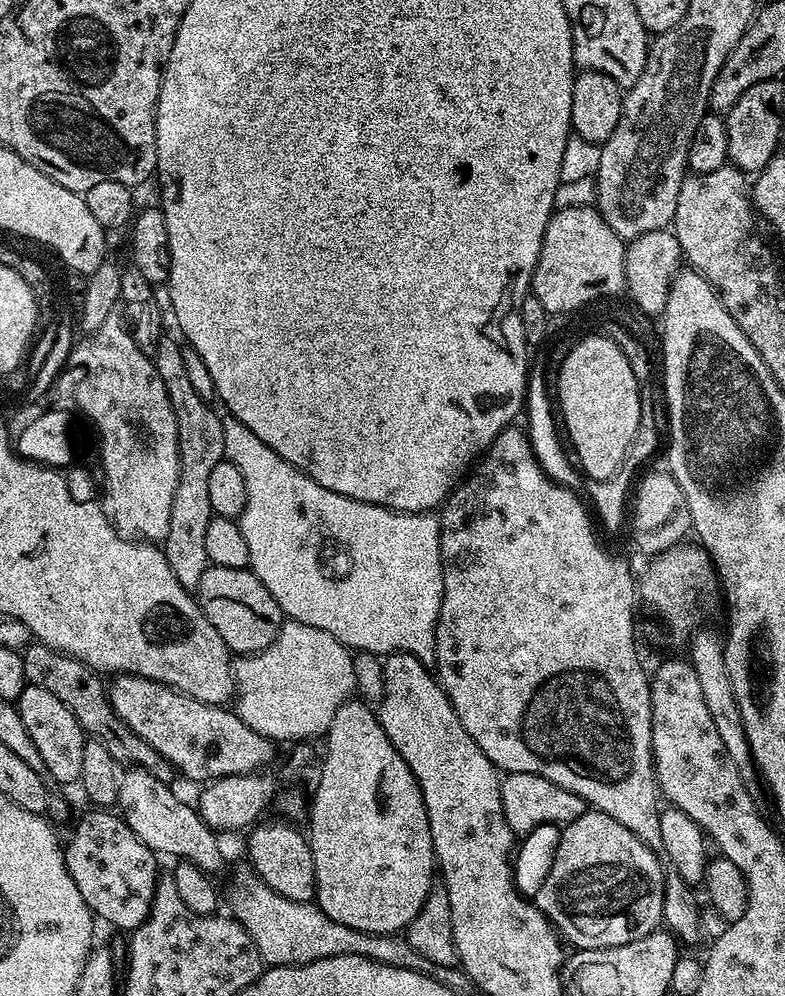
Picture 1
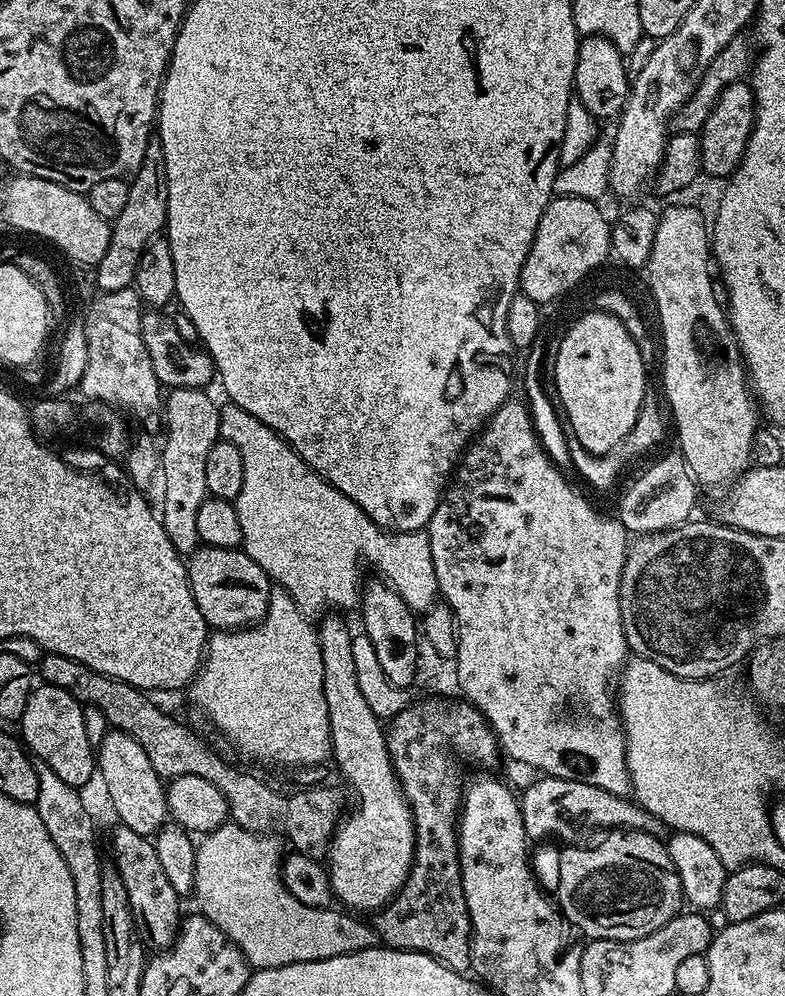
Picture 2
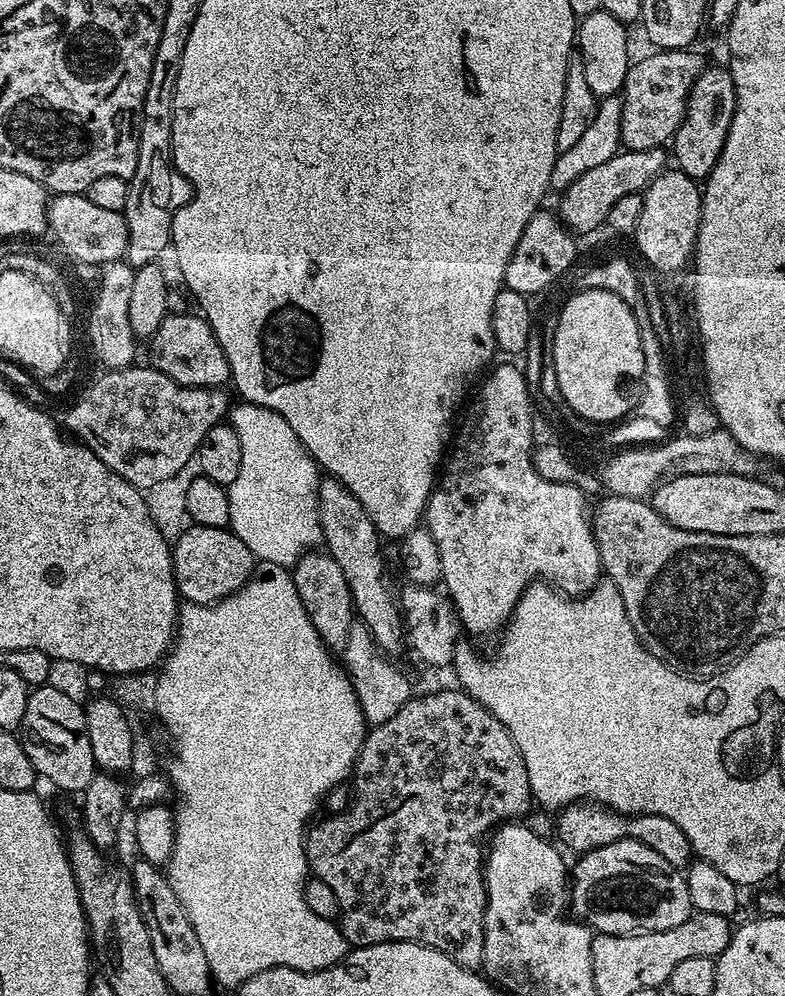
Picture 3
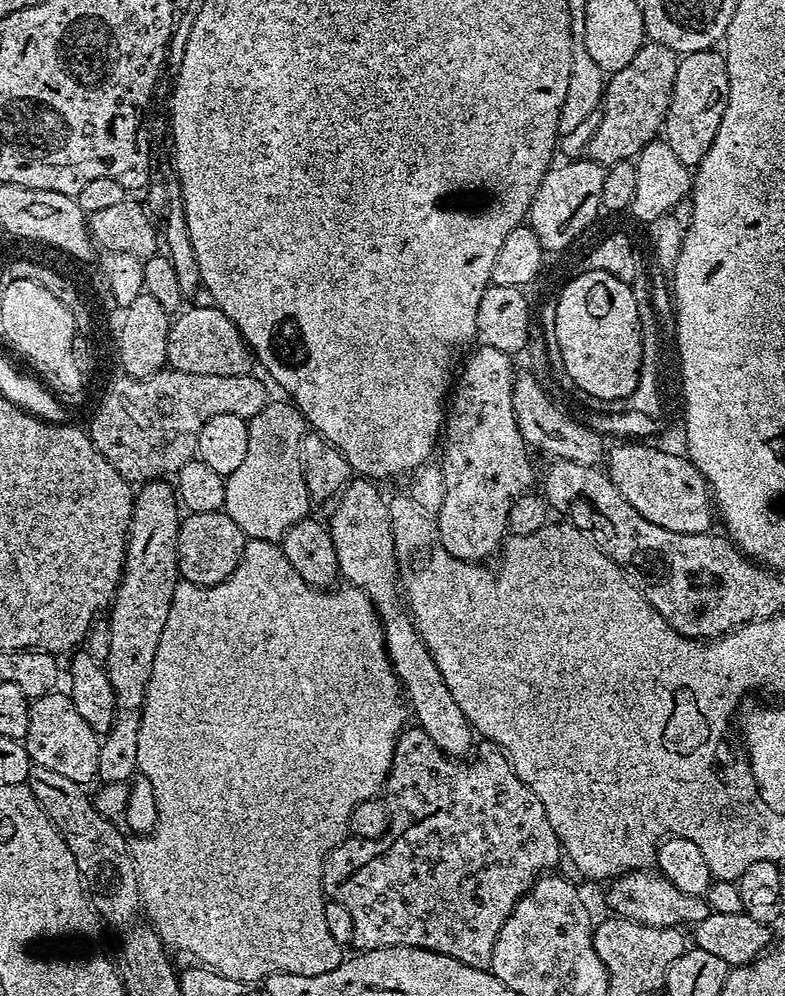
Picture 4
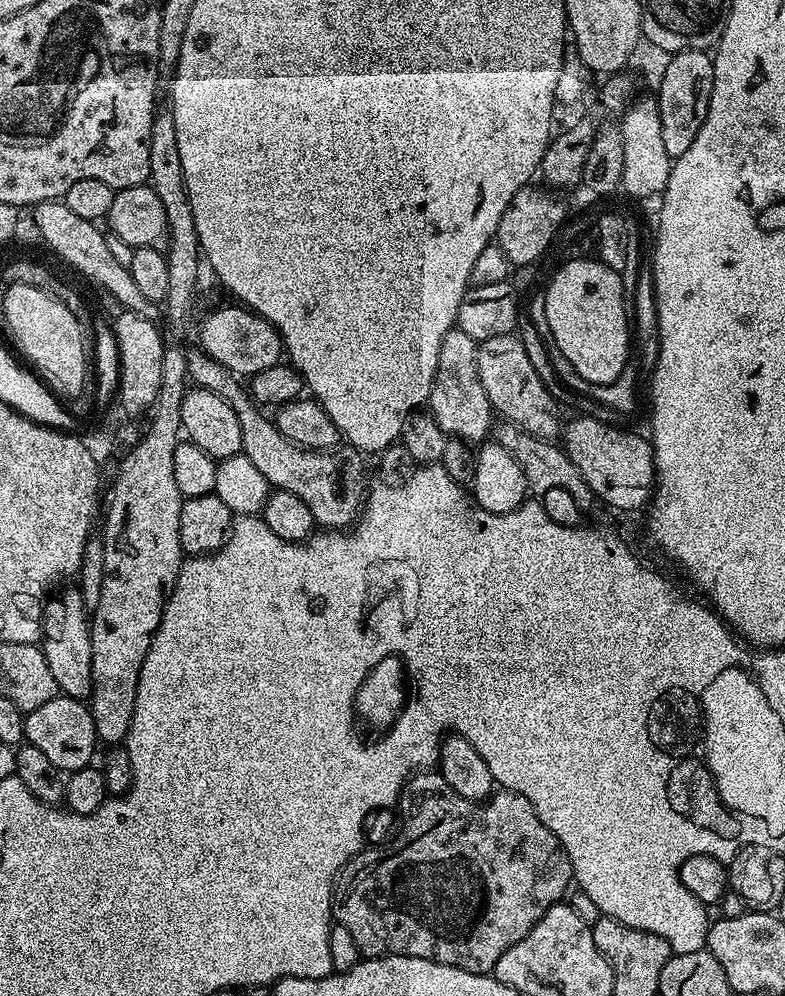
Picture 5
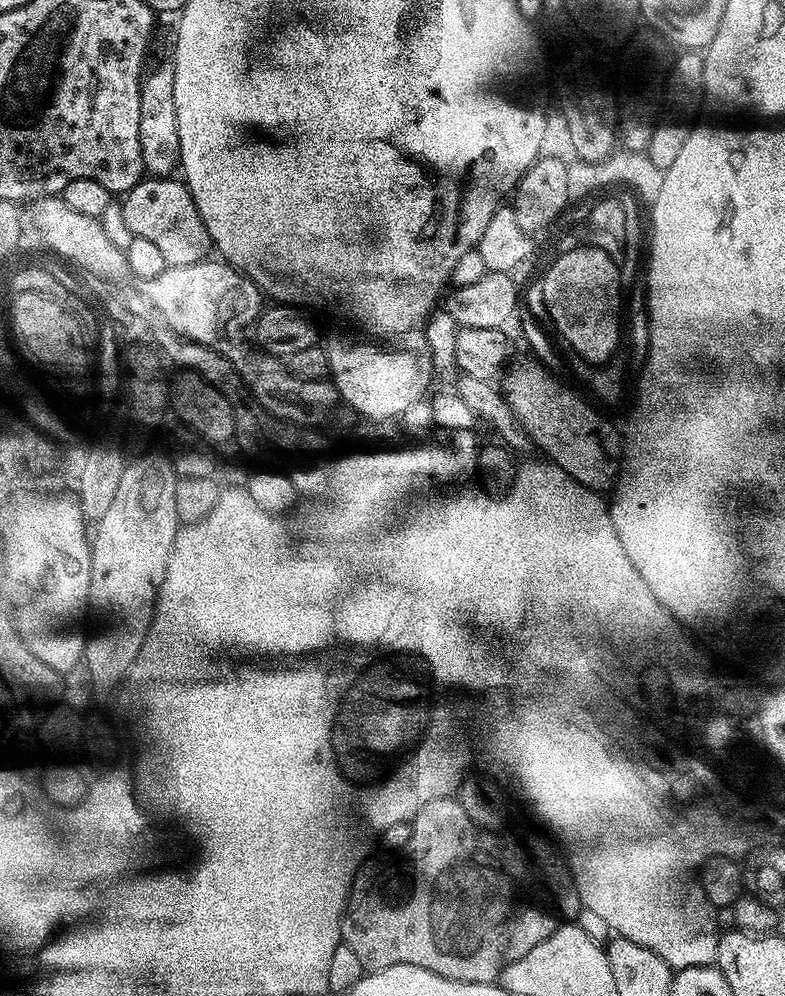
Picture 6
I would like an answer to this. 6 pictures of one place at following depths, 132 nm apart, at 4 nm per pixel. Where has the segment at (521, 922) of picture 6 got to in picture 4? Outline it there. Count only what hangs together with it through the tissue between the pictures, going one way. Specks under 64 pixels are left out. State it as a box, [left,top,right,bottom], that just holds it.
[324,726,562,969]

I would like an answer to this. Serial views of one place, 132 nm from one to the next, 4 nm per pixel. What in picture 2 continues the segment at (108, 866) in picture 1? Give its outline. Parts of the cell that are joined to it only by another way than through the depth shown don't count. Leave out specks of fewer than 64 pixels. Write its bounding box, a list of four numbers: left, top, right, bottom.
[111,826,182,950]

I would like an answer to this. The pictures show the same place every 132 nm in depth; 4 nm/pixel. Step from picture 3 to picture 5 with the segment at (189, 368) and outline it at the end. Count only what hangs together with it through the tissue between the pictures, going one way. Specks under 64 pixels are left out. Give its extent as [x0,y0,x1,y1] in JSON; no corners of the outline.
[199,306,284,378]

